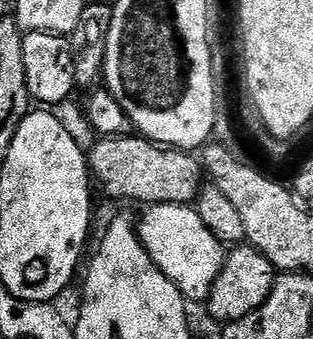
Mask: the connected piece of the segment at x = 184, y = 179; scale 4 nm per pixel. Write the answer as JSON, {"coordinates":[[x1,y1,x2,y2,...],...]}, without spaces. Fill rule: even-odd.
{"coordinates":[[130,133,102,137,97,141,99,143,91,151,88,151,89,174,97,186,98,183,102,186,103,193,111,195,114,199,135,199,136,202,142,203,141,205,156,203,190,205,198,198,198,193,204,186,204,168,189,151,163,149,159,144,152,143,145,137,135,137]]}

